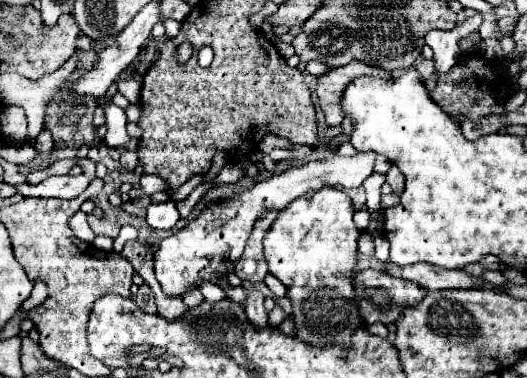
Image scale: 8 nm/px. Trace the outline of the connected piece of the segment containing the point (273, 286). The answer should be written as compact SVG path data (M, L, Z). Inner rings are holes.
M267 274L267 276L265 276L265 284L267 284L269 290L275 294L273 298L281 298L281 296L285 296L285 292L287 292L287 286L281 284L273 274Z

